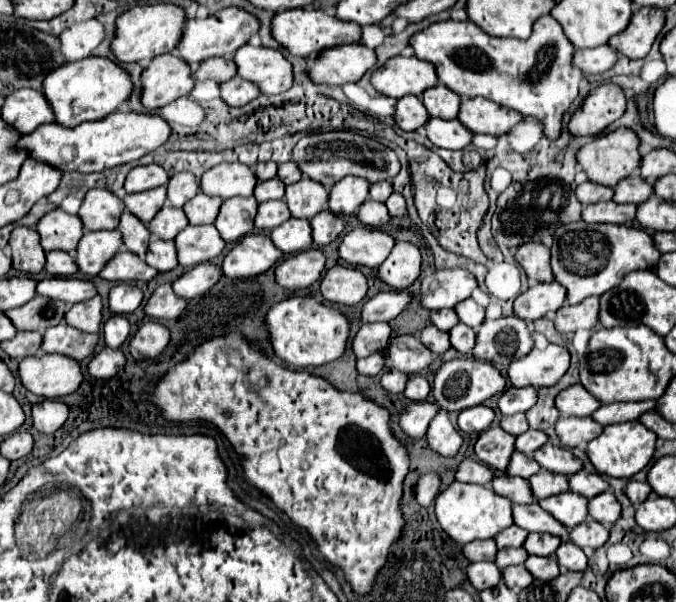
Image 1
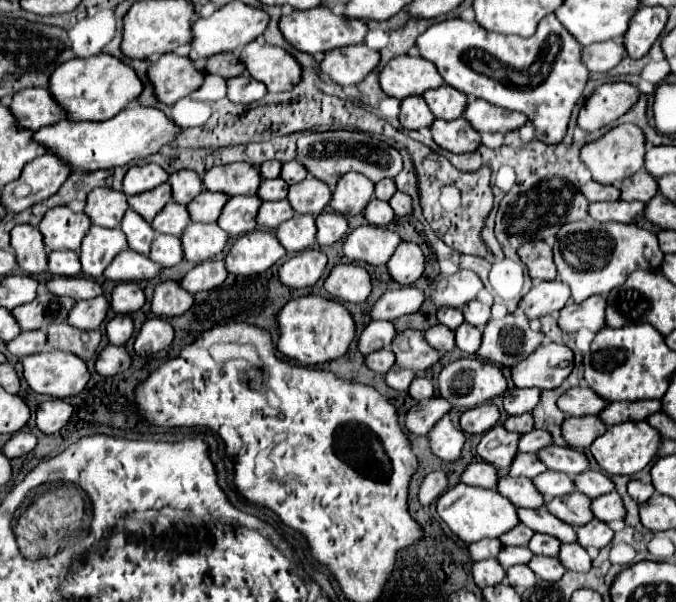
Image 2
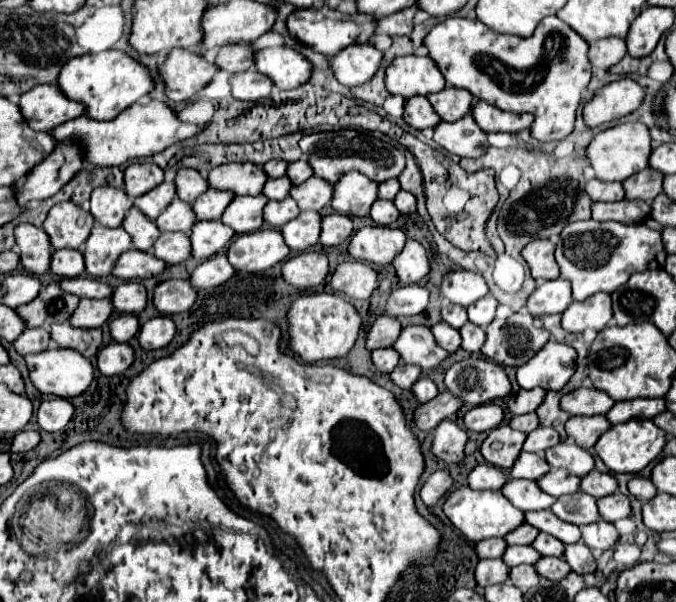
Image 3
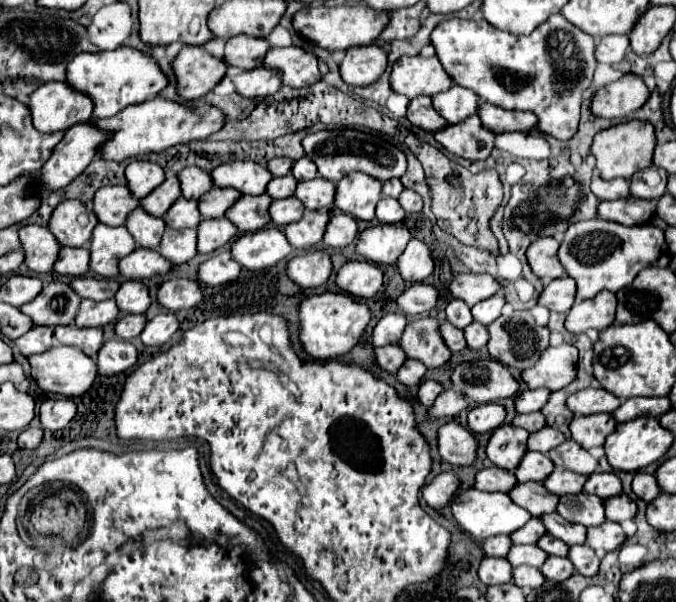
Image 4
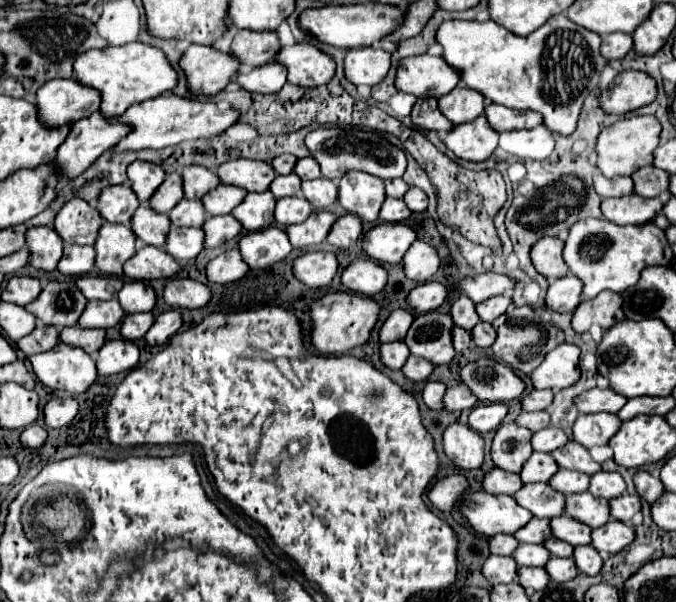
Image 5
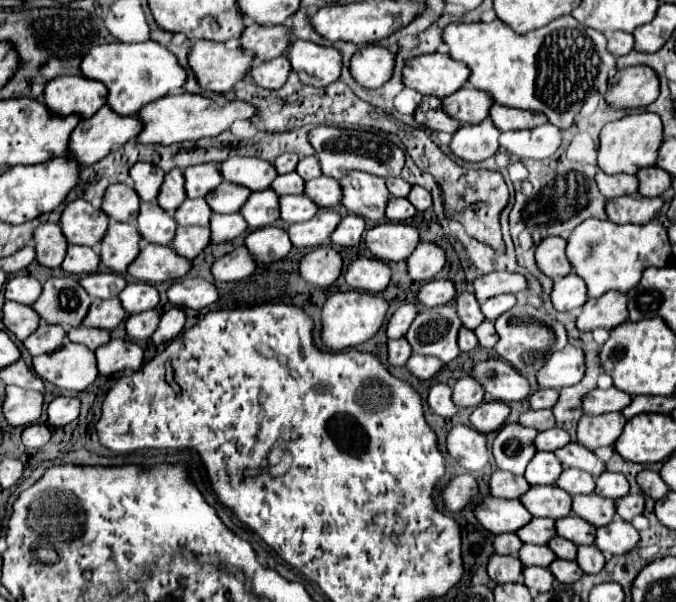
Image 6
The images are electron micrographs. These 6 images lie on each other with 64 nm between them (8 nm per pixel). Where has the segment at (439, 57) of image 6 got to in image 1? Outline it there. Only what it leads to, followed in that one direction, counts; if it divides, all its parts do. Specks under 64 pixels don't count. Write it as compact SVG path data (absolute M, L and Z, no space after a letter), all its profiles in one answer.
M394 56L372 72L370 82L376 92L392 98L402 98L408 94L422 96L426 88L438 84L438 78L432 64L426 64L416 56Z

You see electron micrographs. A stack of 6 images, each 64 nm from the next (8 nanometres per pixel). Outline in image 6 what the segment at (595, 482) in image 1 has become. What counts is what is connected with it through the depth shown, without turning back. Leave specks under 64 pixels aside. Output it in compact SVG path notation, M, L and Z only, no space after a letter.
M602 472L596 478L596 488L594 494L596 496L604 496L604 498L612 498L618 500L622 496L626 496L630 490L626 478L622 474L614 474L614 472Z

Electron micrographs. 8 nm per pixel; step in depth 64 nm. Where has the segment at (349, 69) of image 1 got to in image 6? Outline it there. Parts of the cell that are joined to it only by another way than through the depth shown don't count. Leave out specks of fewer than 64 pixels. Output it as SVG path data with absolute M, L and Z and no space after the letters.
M362 46L350 58L352 78L368 90L378 88L386 80L390 80L392 70L394 70L394 52L382 46Z

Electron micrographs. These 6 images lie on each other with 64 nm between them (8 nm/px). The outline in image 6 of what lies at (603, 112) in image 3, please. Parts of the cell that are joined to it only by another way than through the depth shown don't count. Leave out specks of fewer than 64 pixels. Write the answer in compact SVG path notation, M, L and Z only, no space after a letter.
M632 66L616 72L612 82L608 82L608 90L604 100L610 108L626 110L626 108L642 108L650 106L660 92L658 76L648 66Z

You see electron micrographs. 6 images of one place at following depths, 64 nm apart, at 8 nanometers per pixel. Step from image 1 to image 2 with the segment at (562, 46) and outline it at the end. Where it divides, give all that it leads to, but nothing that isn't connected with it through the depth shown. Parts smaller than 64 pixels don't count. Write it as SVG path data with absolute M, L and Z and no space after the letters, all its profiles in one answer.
M554 14L544 16L536 28L536 34L530 38L492 34L492 32L486 32L478 22L466 22L460 18L442 20L438 24L432 24L424 34L420 34L416 38L416 46L422 58L436 64L438 74L448 86L456 88L468 98L482 98L506 110L516 110L526 114L534 122L538 138L548 144L558 144L564 138L572 108L576 100L582 96L584 84L590 74L586 72L586 68L582 68L580 44L566 32L566 28L558 22Z

